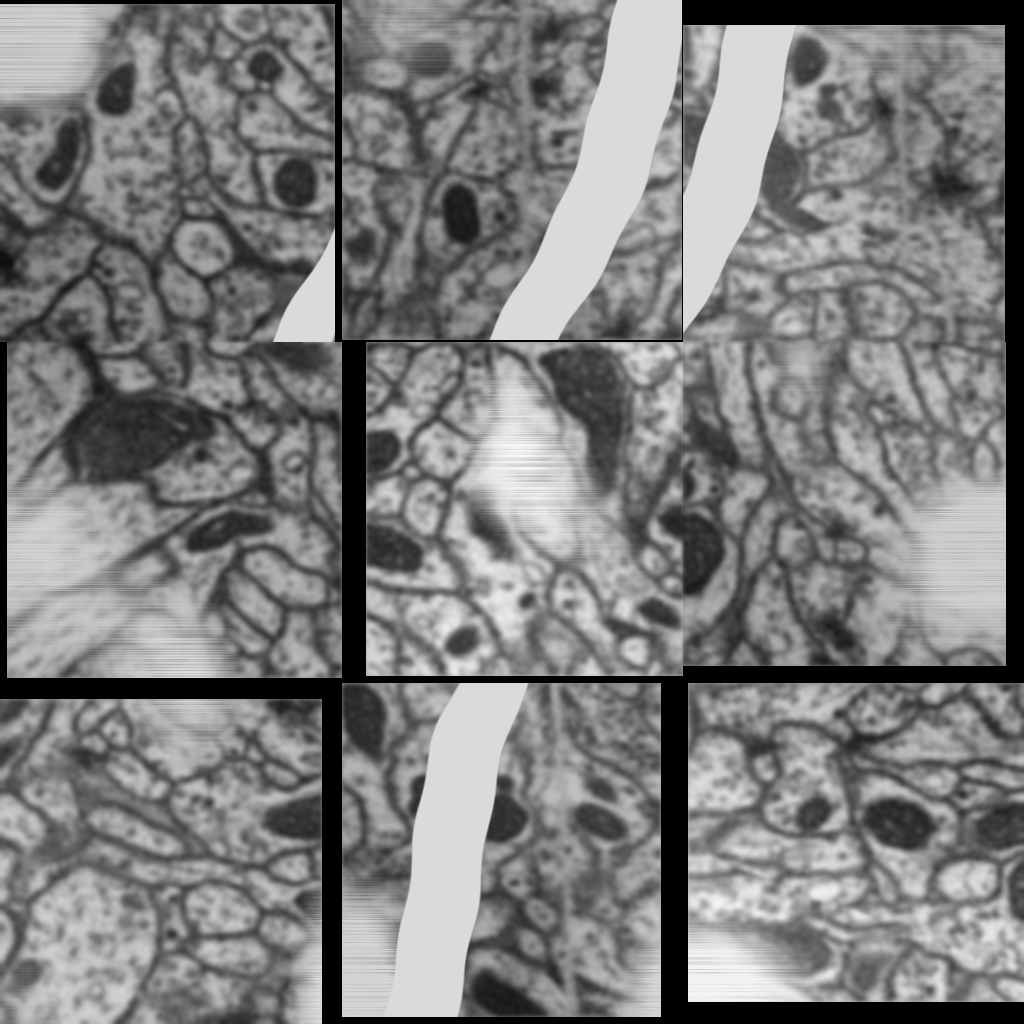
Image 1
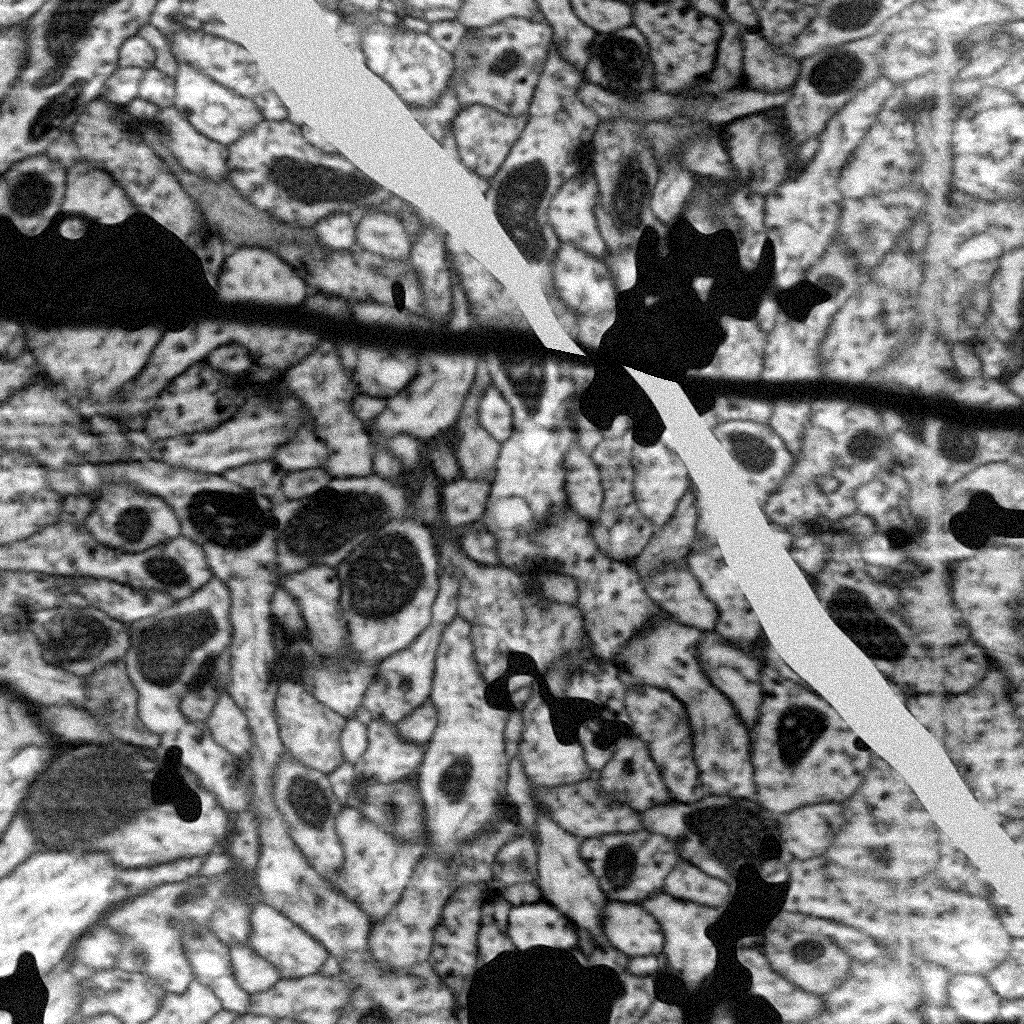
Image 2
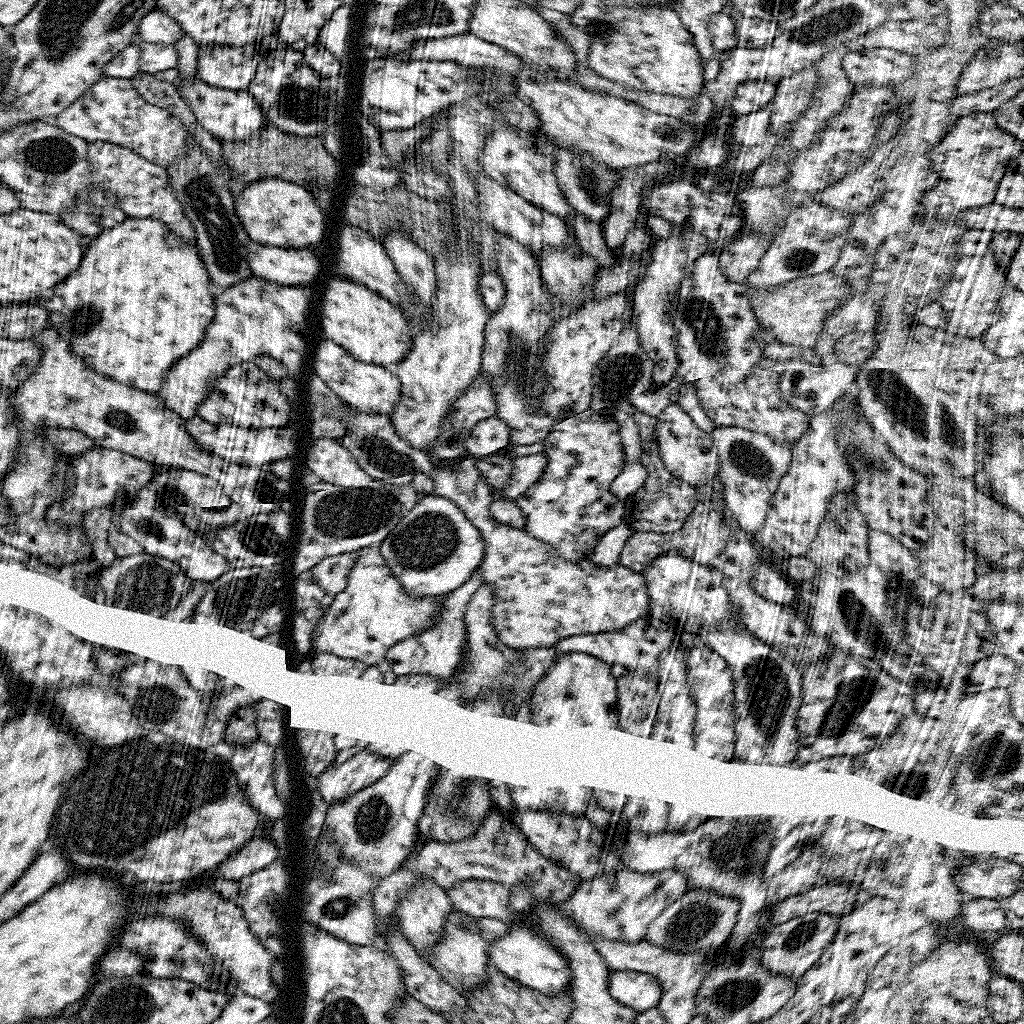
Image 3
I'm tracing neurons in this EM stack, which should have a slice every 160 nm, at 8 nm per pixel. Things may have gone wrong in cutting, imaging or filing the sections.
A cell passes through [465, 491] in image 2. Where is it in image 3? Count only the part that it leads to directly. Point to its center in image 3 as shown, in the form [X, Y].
[529, 469]

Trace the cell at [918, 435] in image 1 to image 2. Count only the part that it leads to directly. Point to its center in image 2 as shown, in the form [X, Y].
[619, 529]

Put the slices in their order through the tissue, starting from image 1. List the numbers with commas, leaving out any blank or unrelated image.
1, 2, 3

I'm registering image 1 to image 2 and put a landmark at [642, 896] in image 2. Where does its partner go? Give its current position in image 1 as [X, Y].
[313, 206]

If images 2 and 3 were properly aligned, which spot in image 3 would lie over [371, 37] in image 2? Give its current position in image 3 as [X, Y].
[322, 15]

